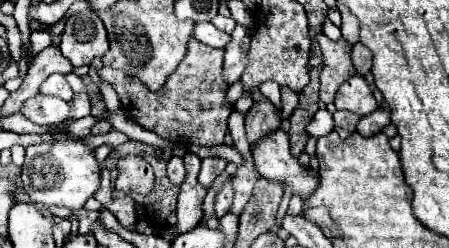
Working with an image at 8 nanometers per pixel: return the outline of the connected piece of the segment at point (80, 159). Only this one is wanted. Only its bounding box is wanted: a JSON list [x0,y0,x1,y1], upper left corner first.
[21,138,101,208]

